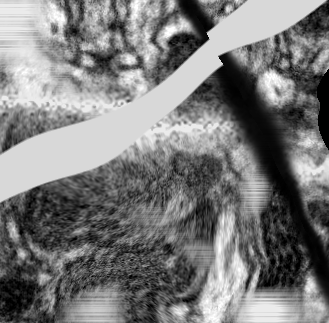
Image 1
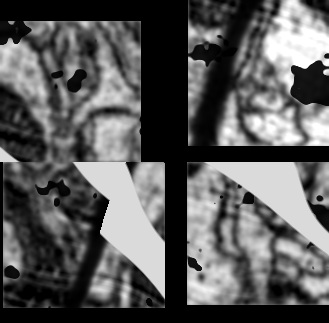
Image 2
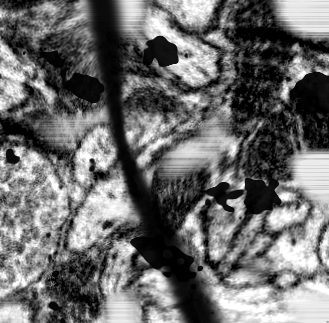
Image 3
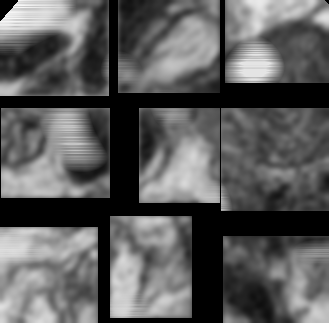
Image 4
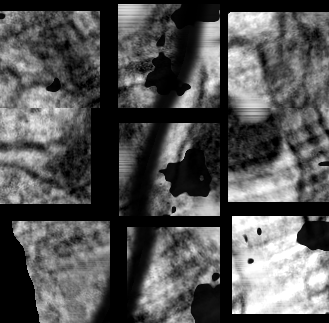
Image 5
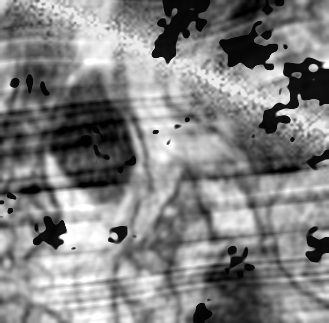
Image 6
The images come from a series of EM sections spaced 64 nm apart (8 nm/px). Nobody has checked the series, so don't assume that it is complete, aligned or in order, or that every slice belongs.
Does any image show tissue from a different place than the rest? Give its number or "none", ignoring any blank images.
none

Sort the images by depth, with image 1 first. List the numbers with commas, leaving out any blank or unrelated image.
1, 3, 4, 6, 5, 2

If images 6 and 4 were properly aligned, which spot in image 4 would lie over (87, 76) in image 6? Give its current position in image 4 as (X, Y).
(141, 82)

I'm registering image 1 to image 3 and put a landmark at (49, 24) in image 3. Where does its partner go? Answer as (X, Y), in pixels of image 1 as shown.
(42, 255)

